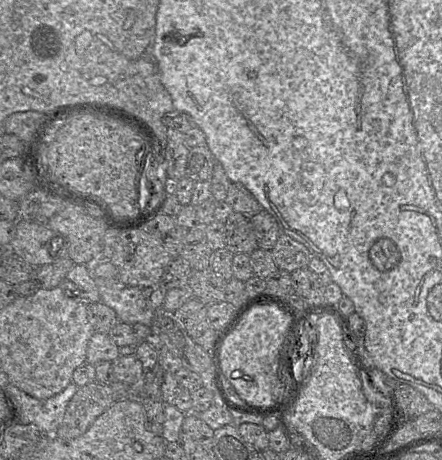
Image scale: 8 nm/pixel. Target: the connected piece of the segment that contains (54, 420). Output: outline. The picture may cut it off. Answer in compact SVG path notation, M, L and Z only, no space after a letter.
M71 382L64 390L46 399L32 397L11 383L5 388L11 396L14 422L33 425L47 435L54 435L78 386Z

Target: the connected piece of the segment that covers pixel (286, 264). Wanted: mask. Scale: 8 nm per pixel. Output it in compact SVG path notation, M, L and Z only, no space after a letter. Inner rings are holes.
M283 233L278 237L271 254L278 270L289 273L308 267L310 261L310 254L307 248Z

